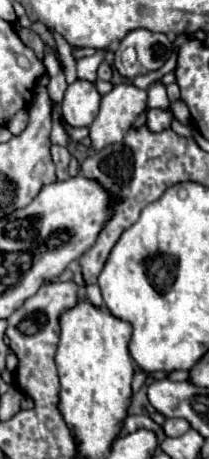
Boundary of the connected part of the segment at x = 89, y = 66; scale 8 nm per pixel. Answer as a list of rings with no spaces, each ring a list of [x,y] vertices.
[[[101,50],[101,52],[93,54],[93,56],[85,56],[85,58],[81,60],[81,68],[83,68],[83,72],[79,72],[79,68],[77,68],[77,76],[79,76],[81,80],[87,80],[87,82],[95,84],[95,80],[97,80],[97,74],[95,74],[95,72],[97,72],[99,64],[103,62],[105,54],[107,54],[107,50]]]

